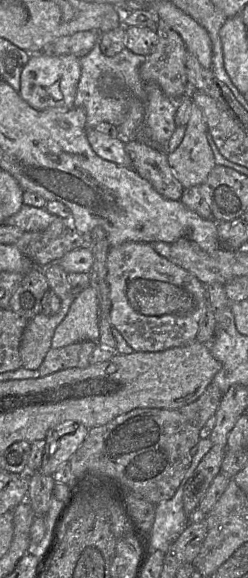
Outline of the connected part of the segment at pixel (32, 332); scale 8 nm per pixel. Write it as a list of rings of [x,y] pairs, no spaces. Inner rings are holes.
[[[72,287],[71,293],[61,298],[61,307],[56,314],[45,315],[40,313],[28,321],[20,344],[23,368],[38,370],[51,349],[52,338],[57,326],[66,316],[76,295],[82,290]]]

